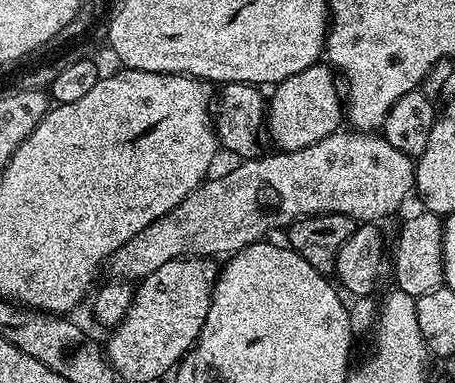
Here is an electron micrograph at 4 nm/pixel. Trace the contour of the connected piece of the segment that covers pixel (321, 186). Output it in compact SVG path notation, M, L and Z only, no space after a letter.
M343 128L336 133L325 136L325 140L317 140L317 144L309 144L309 148L274 153L264 153L262 156L240 161L238 163L240 166L233 167L228 174L223 174L220 178L215 178L216 176L208 177L203 185L198 186L189 196L185 196L185 200L181 200L181 204L177 204L177 208L173 208L165 216L153 220L153 224L149 224L149 228L143 228L137 236L133 236L133 240L129 240L121 248L117 248L117 252L111 255L109 259L109 267L111 266L110 277L115 280L122 280L128 284L135 284L149 276L151 272L156 271L157 268L161 267L161 264L166 264L172 259L184 259L188 256L214 259L216 257L215 254L230 256L236 254L239 250L244 250L246 246L251 246L255 242L264 241L268 237L267 230L281 229L280 231L282 231L284 228L290 227L292 222L313 214L344 214L352 218L357 224L375 224L380 221L378 218L389 217L410 194L412 197L415 190L415 162L413 159L405 152L397 152L397 148L393 148L393 144L389 144L375 132L352 132L350 129Z

